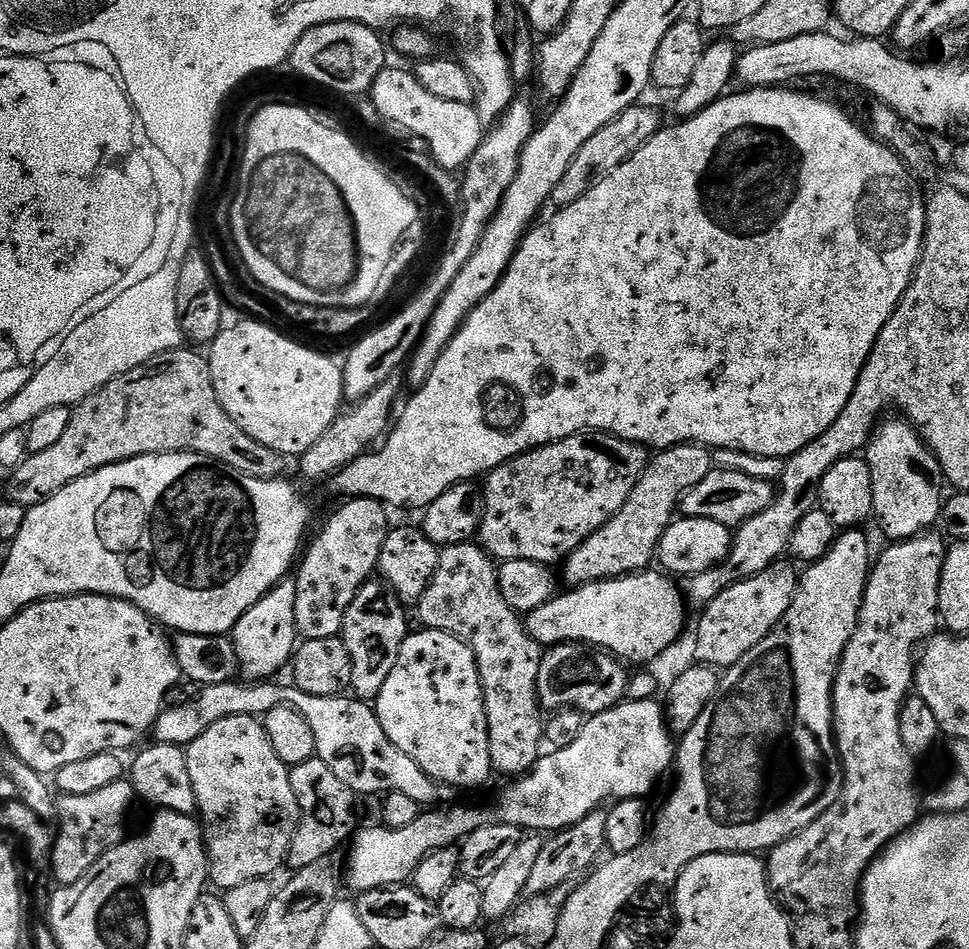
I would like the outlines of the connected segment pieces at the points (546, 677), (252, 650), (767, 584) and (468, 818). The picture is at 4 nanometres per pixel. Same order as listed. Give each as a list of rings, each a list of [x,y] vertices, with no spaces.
[[[588,642],[553,644],[542,658],[538,672],[541,705],[548,710],[576,708],[585,714],[604,712],[625,699],[630,672],[613,653]]]
[[[285,578],[279,584],[275,584],[267,594],[242,618],[232,629],[230,635],[232,644],[236,647],[236,656],[240,659],[240,672],[249,681],[264,682],[275,672],[280,672],[291,665],[298,647],[298,633],[296,630],[296,619],[294,618],[294,598],[296,597],[296,581]]]
[[[772,562],[768,569],[758,570],[752,576],[731,584],[718,598],[703,609],[700,625],[696,628],[696,656],[699,663],[711,665],[717,670],[727,670],[736,664],[758,642],[762,642],[782,622],[786,610],[794,602],[798,572],[785,562]]]
[[[456,808],[453,812],[432,811],[436,810],[421,811],[420,816],[414,818],[414,822],[410,822],[410,826],[402,826],[401,828],[389,828],[387,826],[379,826],[380,828],[361,827],[353,835],[350,847],[347,849],[349,852],[346,852],[347,887],[349,889],[352,887],[353,893],[359,894],[369,892],[375,888],[390,888],[403,885],[405,882],[411,881],[412,876],[422,862],[422,858],[430,855],[435,848],[444,848],[463,841],[465,836],[469,836],[482,823],[481,817],[476,817],[476,812],[472,808]]]

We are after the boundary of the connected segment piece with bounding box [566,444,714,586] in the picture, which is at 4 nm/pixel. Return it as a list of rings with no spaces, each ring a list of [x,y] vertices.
[[[676,444],[673,448],[657,451],[648,461],[640,480],[634,486],[630,498],[617,516],[603,524],[593,536],[586,538],[580,548],[575,548],[567,557],[568,580],[572,586],[587,586],[613,578],[623,578],[635,573],[648,559],[653,559],[654,544],[644,540],[656,527],[659,529],[660,516],[675,509],[688,492],[706,474],[714,470],[713,449],[702,444]]]

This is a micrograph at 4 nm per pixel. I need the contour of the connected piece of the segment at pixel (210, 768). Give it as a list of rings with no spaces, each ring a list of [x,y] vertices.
[[[227,716],[214,726],[210,726],[194,742],[187,745],[188,769],[192,778],[192,792],[194,795],[195,807],[200,807],[199,815],[202,817],[203,827],[206,829],[206,847],[208,850],[208,867],[210,869],[210,880],[214,885],[217,884],[220,890],[227,890],[234,886],[240,886],[244,880],[262,880],[271,877],[271,872],[276,872],[280,867],[285,867],[288,854],[292,850],[292,840],[296,836],[296,826],[300,823],[300,806],[298,798],[292,785],[292,773],[289,765],[285,764],[272,745],[268,737],[268,731],[265,730],[263,723],[254,716]]]

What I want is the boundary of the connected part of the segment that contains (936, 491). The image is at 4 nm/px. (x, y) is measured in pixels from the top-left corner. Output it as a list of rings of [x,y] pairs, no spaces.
[[[885,419],[868,441],[866,449],[874,490],[872,510],[889,536],[887,539],[892,542],[927,533],[931,529],[928,527],[942,516],[942,473],[938,458],[915,427],[907,419],[900,419]]]

